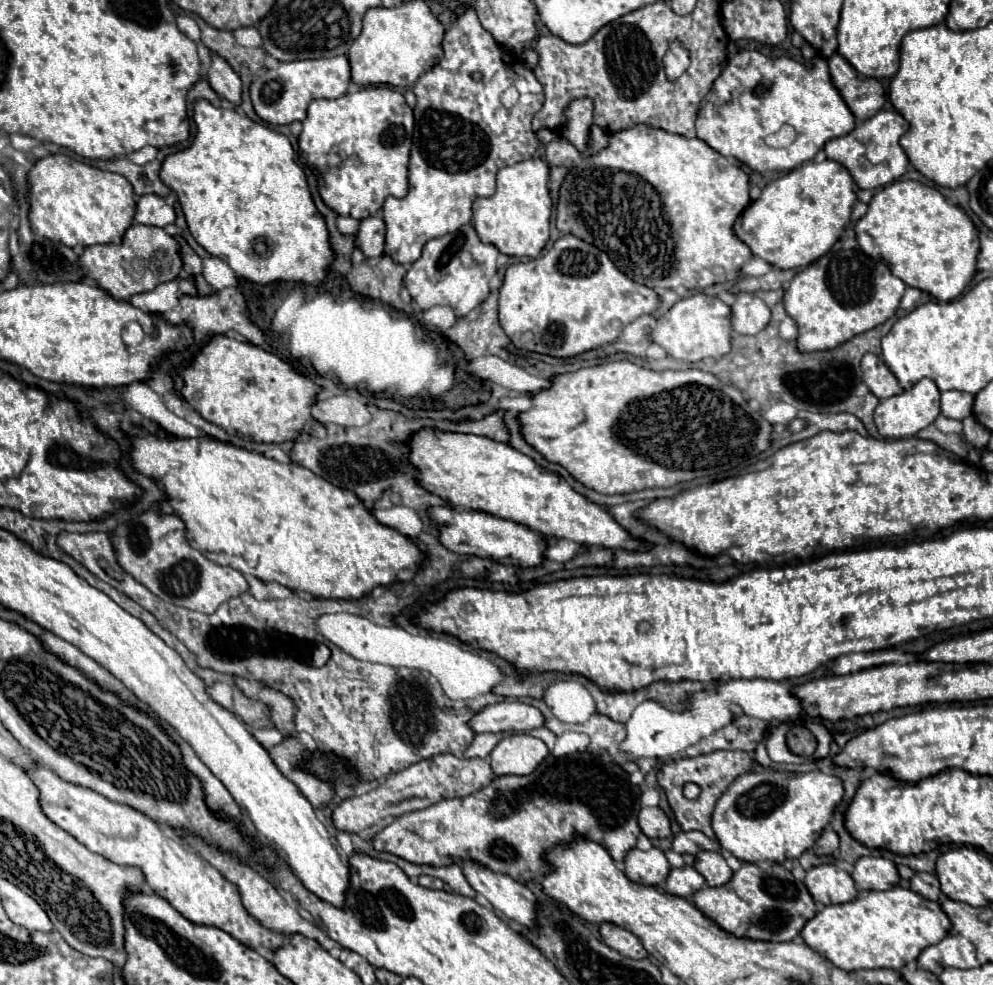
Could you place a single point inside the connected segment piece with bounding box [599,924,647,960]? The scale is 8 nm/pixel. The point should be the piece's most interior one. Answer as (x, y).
(627, 944)

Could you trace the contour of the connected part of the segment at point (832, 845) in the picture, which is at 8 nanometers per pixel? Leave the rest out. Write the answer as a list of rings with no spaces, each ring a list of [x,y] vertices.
[[[825,828],[825,832],[821,834],[821,838],[817,840],[817,844],[813,846],[813,854],[817,856],[827,856],[833,854],[839,848],[839,838],[831,828]]]

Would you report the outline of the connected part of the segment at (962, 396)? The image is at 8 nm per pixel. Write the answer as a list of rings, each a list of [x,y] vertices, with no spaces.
[[[959,390],[941,392],[941,414],[947,418],[963,420],[963,418],[971,416],[973,400],[975,400],[975,396],[969,392],[959,392]]]

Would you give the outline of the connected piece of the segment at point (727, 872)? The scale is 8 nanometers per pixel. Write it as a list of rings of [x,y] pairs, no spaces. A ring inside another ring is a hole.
[[[699,852],[695,856],[695,870],[705,876],[707,886],[727,884],[729,876],[733,876],[733,870],[727,866],[721,852]]]

